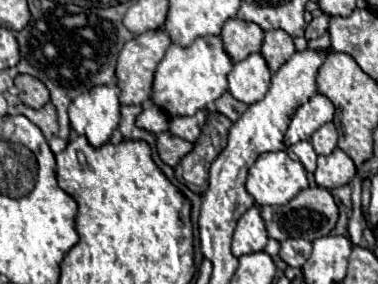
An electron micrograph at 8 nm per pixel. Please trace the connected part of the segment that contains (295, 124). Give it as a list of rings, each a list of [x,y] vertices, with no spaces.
[[[314,94],[292,116],[292,122],[290,122],[290,126],[286,130],[286,136],[284,136],[284,144],[292,146],[296,142],[310,140],[310,136],[320,126],[324,126],[326,122],[330,122],[332,118],[334,118],[334,106],[332,106],[332,102],[326,96],[322,96],[322,94]]]

